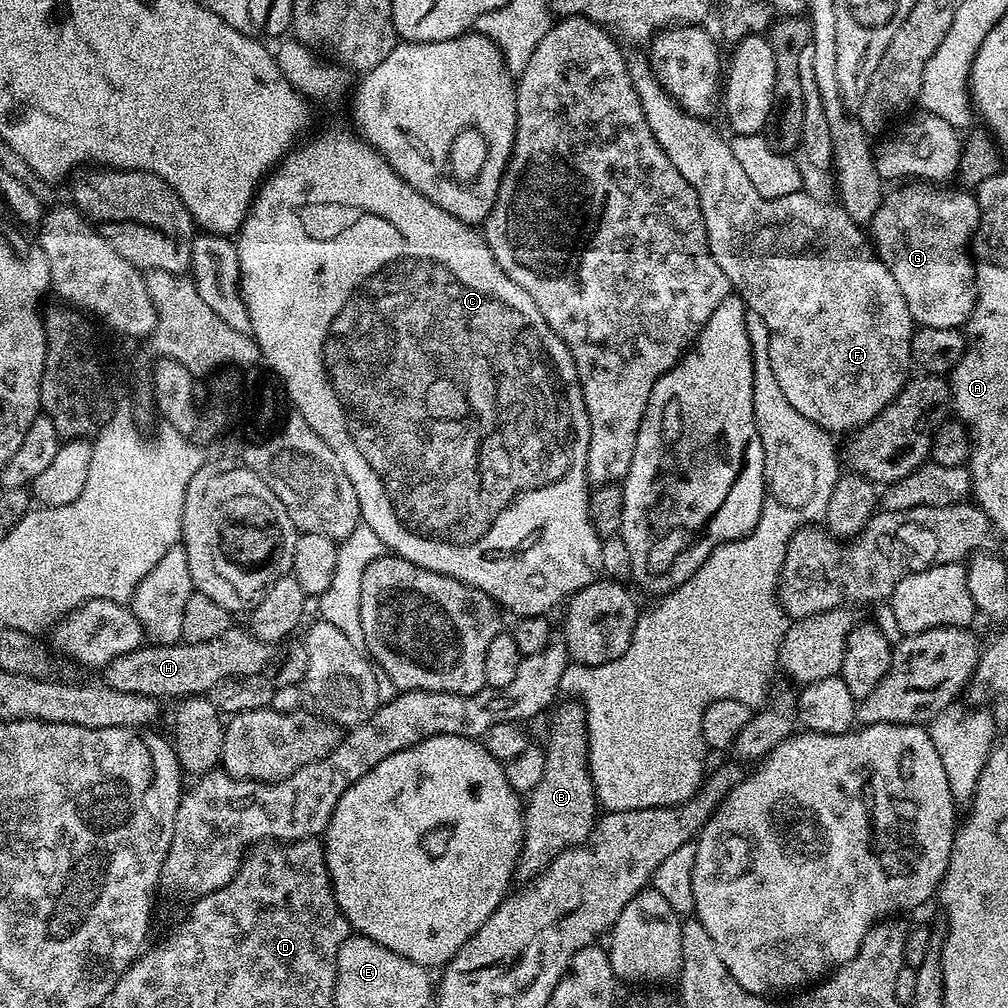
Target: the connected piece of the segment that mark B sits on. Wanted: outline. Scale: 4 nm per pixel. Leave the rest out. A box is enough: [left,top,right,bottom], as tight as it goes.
[516,698,598,882]

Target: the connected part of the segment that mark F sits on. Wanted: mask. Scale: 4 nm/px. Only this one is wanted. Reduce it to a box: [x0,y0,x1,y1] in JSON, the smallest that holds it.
[627,55,914,434]

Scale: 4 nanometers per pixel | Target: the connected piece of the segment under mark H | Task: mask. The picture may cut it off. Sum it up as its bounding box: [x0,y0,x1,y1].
[102,626,272,702]

